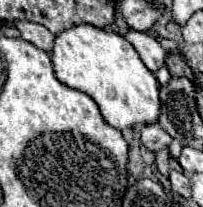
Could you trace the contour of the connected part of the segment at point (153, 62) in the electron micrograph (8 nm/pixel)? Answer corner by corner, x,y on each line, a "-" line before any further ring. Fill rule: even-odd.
130,30
126,34
126,40
134,46
134,50
138,52
140,60
146,64
146,68
150,72
158,72
162,66
164,66
164,60
166,60
166,50
160,46
158,40
154,40
152,36
144,34
144,32
136,32
136,30

